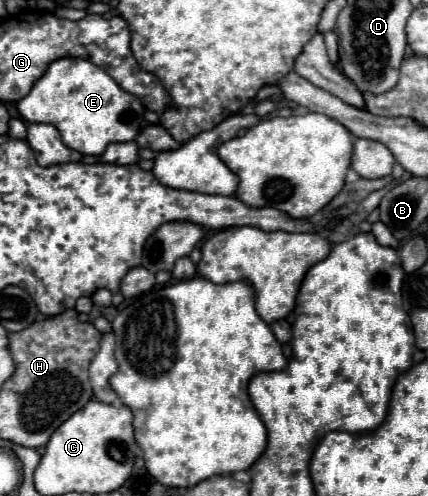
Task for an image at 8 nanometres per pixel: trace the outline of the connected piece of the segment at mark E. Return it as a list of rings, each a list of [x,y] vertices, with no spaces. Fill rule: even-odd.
[[[83,58],[55,60],[31,92],[19,100],[17,110],[27,122],[53,124],[71,150],[91,156],[101,156],[107,144],[135,140],[145,112],[137,96],[125,92],[103,68]]]

